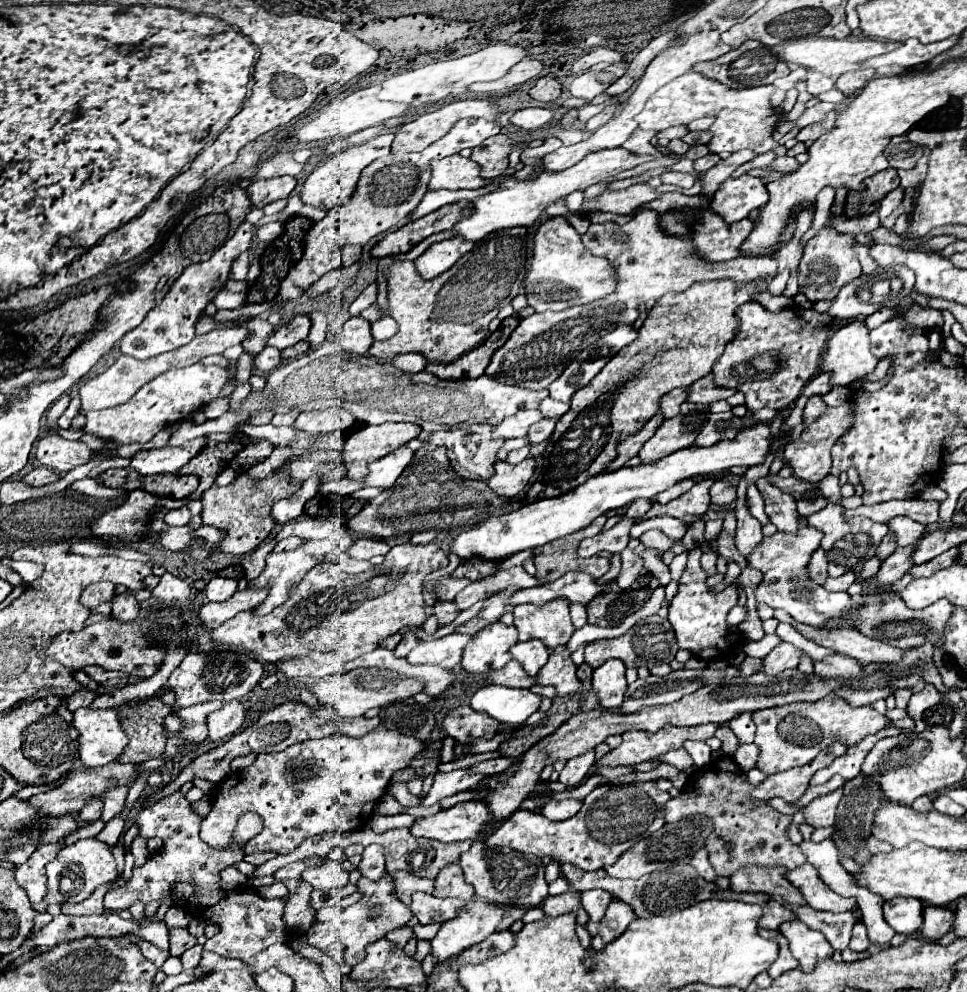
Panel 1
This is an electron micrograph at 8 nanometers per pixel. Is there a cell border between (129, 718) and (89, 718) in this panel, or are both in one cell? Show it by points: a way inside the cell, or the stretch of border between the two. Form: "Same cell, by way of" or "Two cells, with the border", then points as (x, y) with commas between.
Two cells, with the border (115, 708), (120, 727), (129, 739), (126, 748), (119, 758)

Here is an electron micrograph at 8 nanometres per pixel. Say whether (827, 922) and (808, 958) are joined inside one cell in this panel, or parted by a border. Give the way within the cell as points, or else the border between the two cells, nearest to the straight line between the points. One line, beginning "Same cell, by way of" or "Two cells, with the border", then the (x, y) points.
Two cells, with the border (797, 918), (800, 921), (806, 923), (806, 925), (809, 925), (812, 929), (821, 931), (826, 936), (828, 943), (830, 943), (830, 945), (835, 950)

